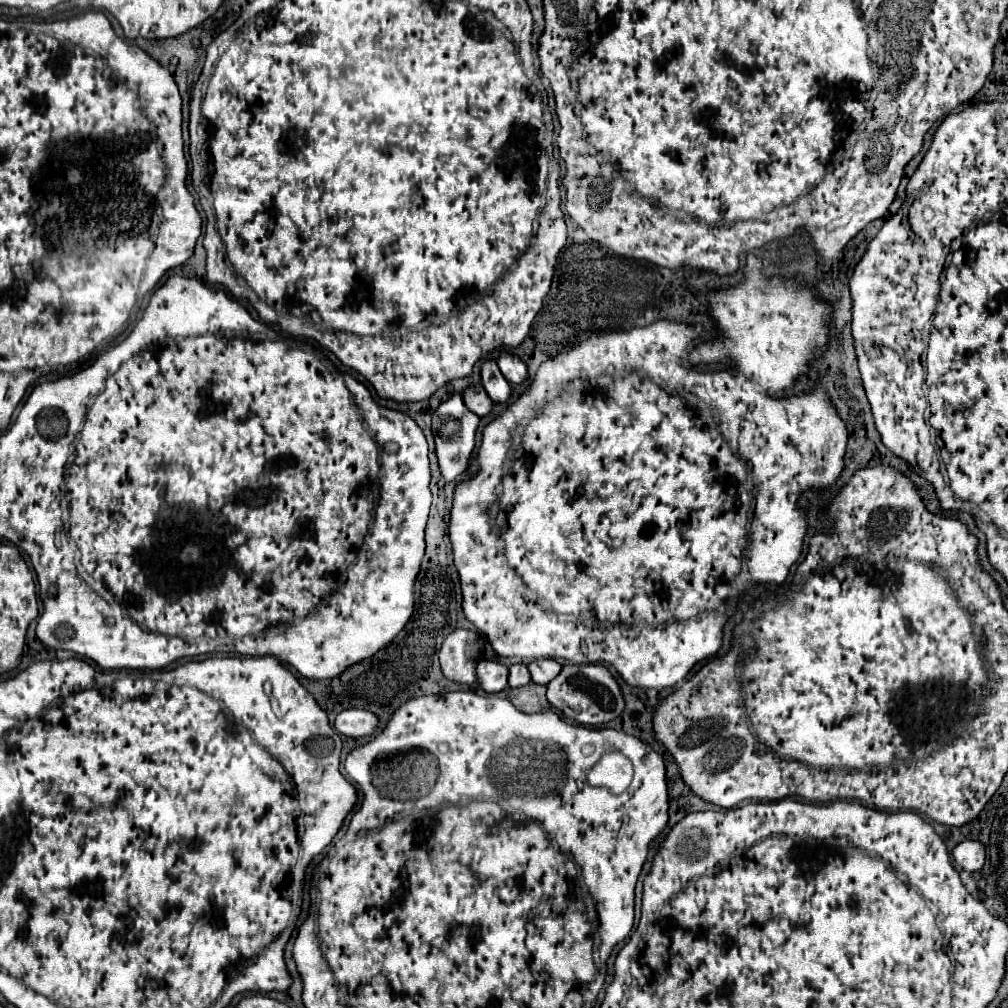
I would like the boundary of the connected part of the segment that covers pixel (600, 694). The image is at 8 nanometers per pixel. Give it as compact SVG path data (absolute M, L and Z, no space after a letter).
M566 665L548 685L548 701L558 707L564 717L580 725L602 725L616 719L624 711L624 697L604 665Z

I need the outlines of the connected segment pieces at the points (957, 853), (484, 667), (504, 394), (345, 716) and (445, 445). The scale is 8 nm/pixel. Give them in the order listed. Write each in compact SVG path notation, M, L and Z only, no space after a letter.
M962 841L952 849L954 861L968 873L976 873L984 865L984 845L980 841Z
M478 661L476 679L478 679L478 685L488 693L502 691L508 685L506 683L508 667L504 667L502 663L496 663L496 661Z
M488 359L482 365L482 385L488 391L492 401L496 401L496 403L506 403L508 401L510 385L504 379L504 375L500 373L500 369L498 369L494 359Z
M346 709L338 713L334 727L346 737L354 737L354 739L366 737L366 735L372 735L374 729L378 727L378 717L362 709Z
M454 393L448 401L444 401L432 415L432 431L434 431L434 443L436 443L436 457L438 457L438 467L444 477L444 481L452 481L456 475L466 471L470 453L474 449L474 437L478 429L480 417L472 413L460 393Z

